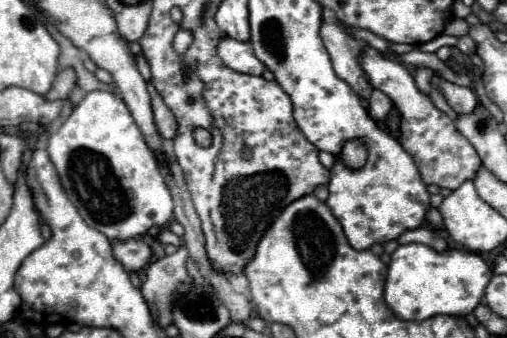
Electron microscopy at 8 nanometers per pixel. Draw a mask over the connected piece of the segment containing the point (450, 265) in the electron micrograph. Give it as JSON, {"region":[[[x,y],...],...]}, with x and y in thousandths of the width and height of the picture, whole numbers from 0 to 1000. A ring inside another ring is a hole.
{"region":[[[830,719],[787,725],[763,796],[759,891],[795,950],[834,950],[858,932],[921,932],[949,896],[968,814],[964,784],[941,749],[905,737],[862,749]]]}

